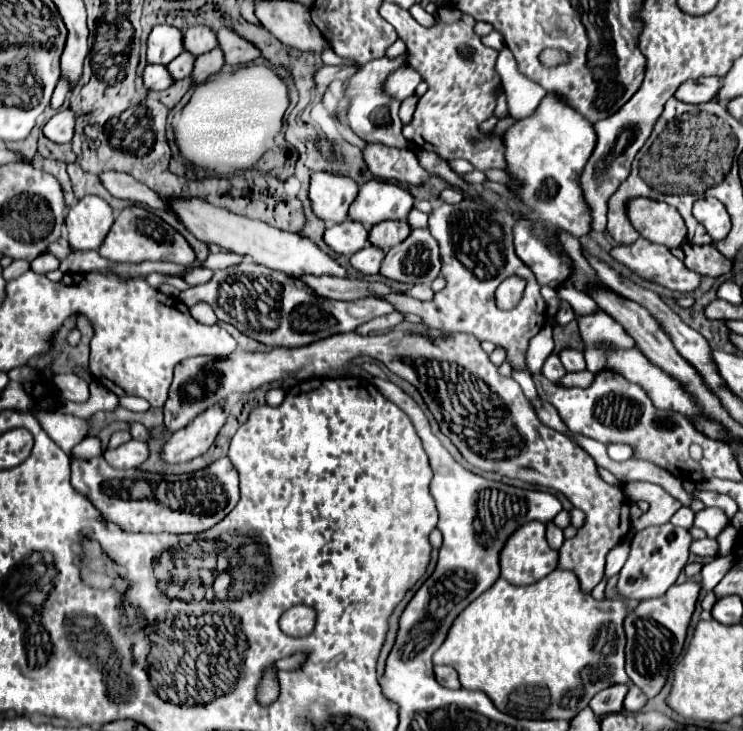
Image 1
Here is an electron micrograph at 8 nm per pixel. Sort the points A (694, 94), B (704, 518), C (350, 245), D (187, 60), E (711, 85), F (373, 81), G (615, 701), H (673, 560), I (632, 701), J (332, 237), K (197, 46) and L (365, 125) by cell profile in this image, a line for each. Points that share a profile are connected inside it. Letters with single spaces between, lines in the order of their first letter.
A E
B
C J
D
F L
G
H
I
K

